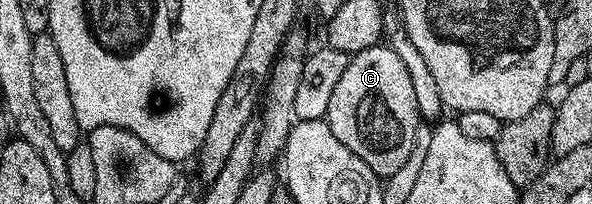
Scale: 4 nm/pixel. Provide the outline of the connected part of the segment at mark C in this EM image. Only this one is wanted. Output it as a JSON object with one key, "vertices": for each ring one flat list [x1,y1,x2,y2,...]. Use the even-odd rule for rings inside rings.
{"vertices":[[385,43,368,46,368,50,353,53,346,60,344,74,328,98,328,110,325,114,326,125,372,170,379,178,394,176,416,152,414,139,420,123,416,93,404,70,404,62]]}

